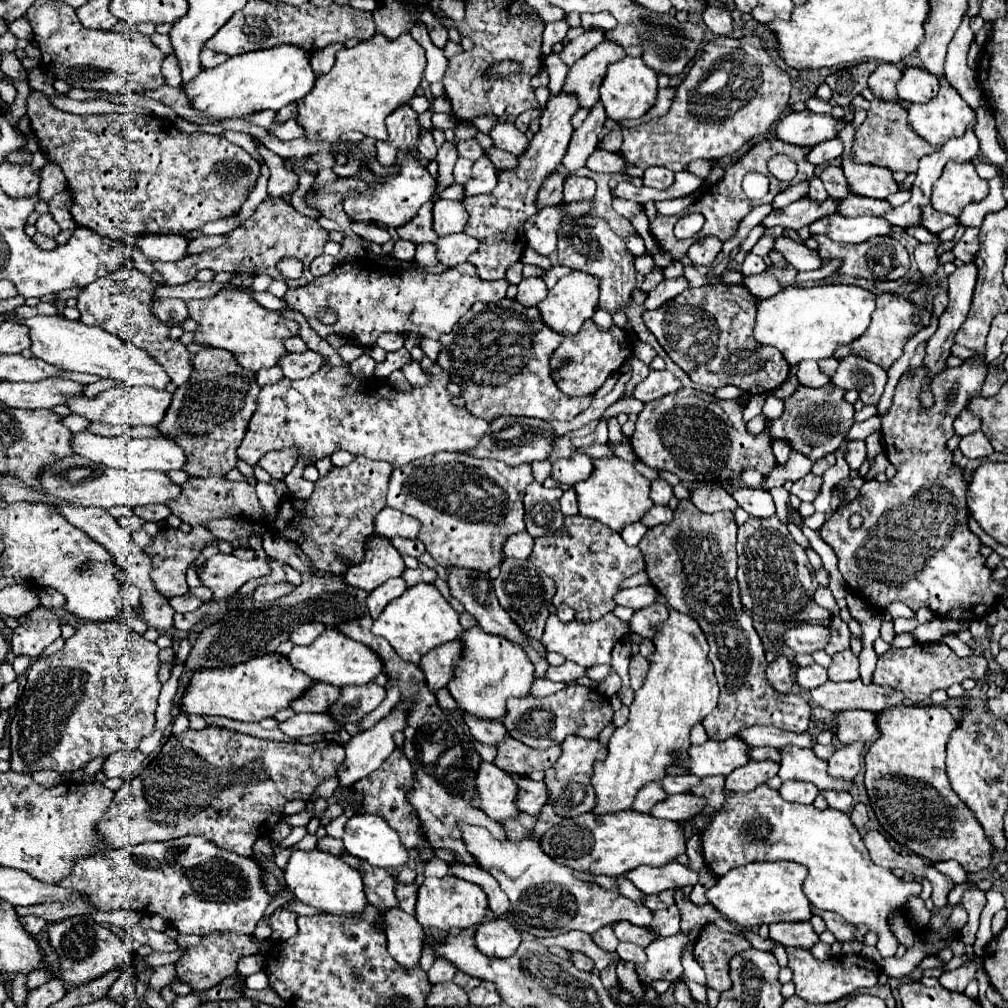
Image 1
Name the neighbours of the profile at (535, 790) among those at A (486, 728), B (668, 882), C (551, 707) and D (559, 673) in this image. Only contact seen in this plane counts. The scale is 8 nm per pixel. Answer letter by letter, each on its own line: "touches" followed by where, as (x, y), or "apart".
A: apart
B: apart
C: apart
D: apart

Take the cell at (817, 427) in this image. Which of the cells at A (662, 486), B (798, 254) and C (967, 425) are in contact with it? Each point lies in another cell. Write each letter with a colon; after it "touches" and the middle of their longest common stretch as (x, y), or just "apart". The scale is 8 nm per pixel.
A: apart
B: apart
C: apart

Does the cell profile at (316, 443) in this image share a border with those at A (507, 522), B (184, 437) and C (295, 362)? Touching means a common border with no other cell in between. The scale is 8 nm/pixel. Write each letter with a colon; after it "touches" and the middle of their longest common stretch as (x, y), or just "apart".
A: touches (428, 455)
B: touches (248, 423)
C: touches (307, 376)

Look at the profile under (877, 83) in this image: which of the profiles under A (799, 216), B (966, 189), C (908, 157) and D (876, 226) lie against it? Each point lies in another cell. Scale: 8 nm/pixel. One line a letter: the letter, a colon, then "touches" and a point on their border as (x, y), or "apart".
A: apart
B: apart
C: touches (885, 100)
D: apart

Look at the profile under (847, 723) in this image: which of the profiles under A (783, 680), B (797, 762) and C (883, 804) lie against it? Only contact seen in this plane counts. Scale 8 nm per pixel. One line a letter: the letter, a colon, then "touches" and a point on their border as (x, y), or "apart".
A: apart
B: apart
C: touches (878, 728)

